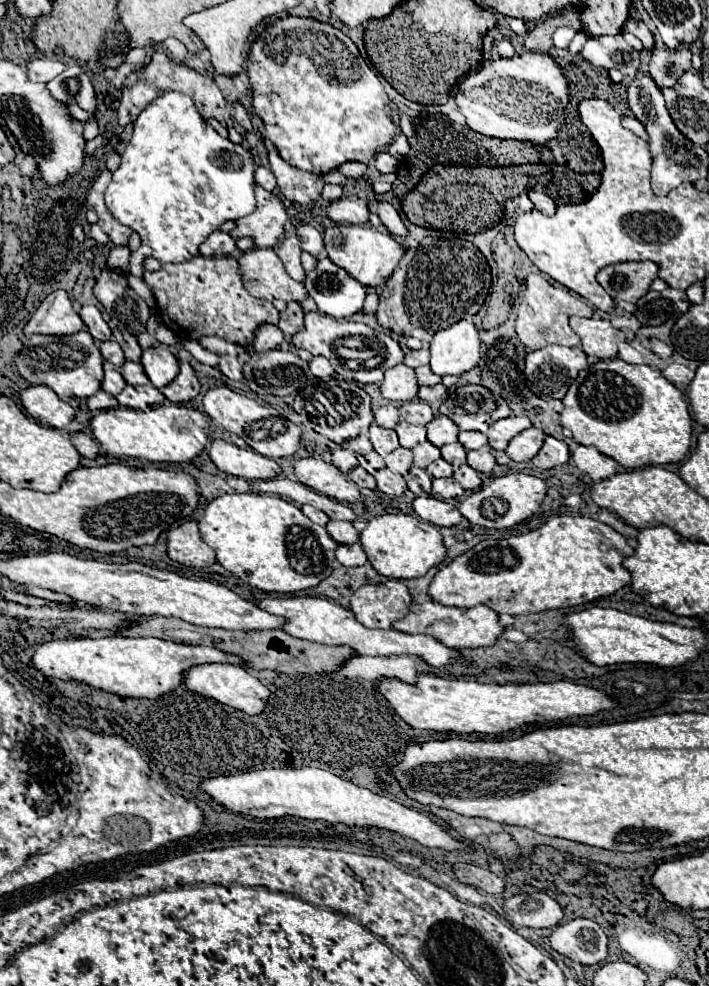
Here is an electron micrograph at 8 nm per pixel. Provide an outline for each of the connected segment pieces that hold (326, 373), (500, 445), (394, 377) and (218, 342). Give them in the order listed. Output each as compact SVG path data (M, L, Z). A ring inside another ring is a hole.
M315 357L311 361L311 373L317 377L317 379L331 379L333 377L333 367L329 365L329 361L325 357Z
M507 417L507 419L499 419L497 423L493 423L493 427L489 427L489 445L495 451L503 451L507 447L507 443L519 435L521 431L529 429L533 423L529 417Z
M403 363L385 371L385 379L381 383L381 393L389 401L411 401L417 397L417 379L415 371Z
M211 335L211 337L201 337L201 339L199 339L199 345L201 345L203 349L211 351L211 353L217 353L217 355L235 355L235 353L237 353L237 349L235 349L235 345L233 345L231 341L221 339L221 337L215 337L215 335Z

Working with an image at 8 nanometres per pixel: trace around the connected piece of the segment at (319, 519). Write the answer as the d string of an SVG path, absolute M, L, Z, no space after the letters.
M303 505L303 507L301 507L301 511L303 511L303 513L305 513L313 523L317 523L317 525L323 525L323 527L325 527L325 525L327 525L327 521L329 521L329 517L327 517L323 511L313 509L311 505Z

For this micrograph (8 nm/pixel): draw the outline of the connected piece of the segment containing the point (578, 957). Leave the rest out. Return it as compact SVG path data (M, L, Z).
M573 919L557 925L549 937L551 947L581 965L595 965L607 959L607 935L591 919Z

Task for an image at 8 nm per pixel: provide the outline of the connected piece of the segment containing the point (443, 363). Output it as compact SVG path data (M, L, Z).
M459 321L449 329L437 331L433 335L429 353L431 353L431 371L439 377L443 375L463 375L471 371L479 361L479 335L471 321Z

